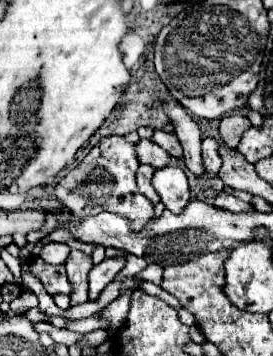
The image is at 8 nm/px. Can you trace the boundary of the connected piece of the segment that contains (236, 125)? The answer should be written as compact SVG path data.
M240 114L226 116L226 118L220 120L220 128L218 128L220 140L222 140L228 148L236 150L242 134L244 134L250 126L252 126L252 124L250 124L250 120L248 120L246 116L240 116Z

